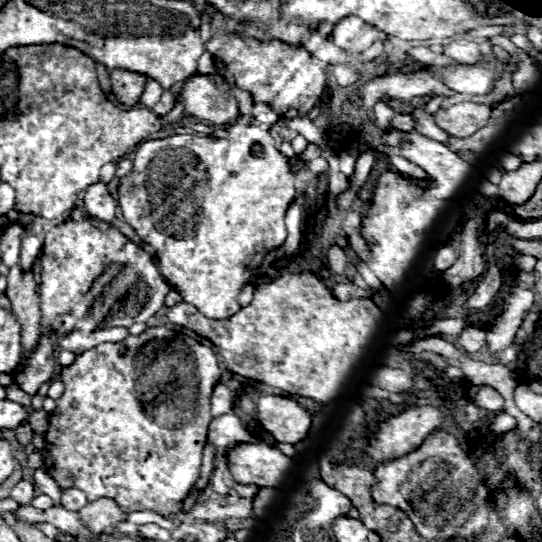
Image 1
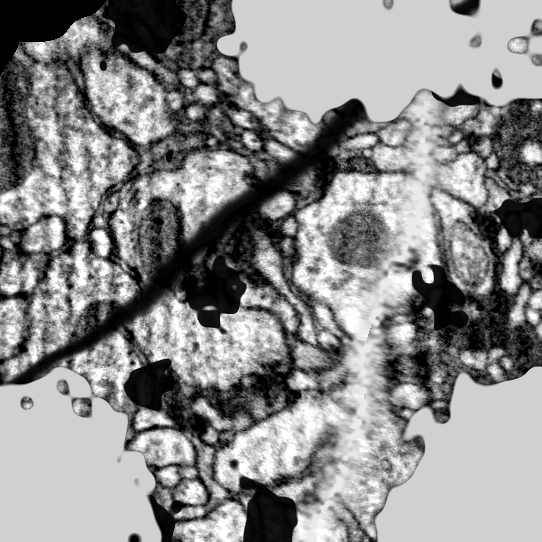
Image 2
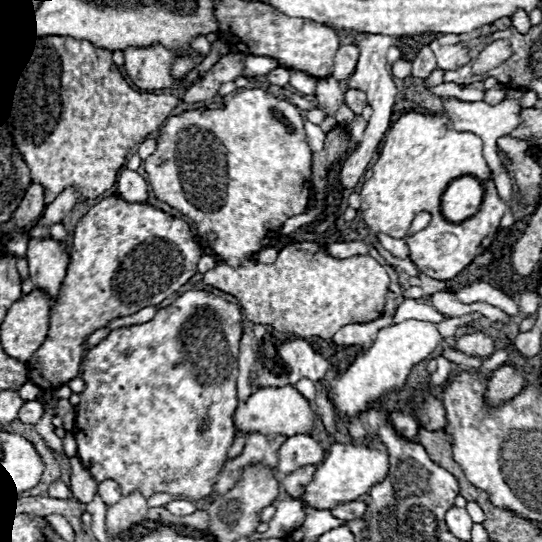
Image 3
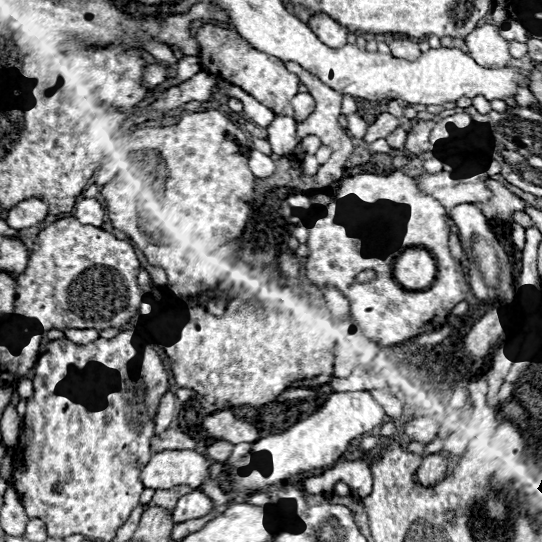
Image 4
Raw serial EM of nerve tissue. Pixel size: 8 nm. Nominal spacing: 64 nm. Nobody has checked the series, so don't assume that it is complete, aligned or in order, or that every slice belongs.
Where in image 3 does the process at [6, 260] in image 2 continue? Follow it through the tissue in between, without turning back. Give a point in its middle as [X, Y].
[47, 261]

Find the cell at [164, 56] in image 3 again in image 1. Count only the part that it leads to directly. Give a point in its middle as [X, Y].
[127, 86]

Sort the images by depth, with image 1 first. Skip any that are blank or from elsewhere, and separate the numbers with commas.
1, 3, 4, 2

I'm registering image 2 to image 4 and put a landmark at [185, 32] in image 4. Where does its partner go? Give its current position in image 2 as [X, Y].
[199, 62]

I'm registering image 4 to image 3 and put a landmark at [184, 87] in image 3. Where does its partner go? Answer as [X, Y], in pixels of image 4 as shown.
[142, 102]

